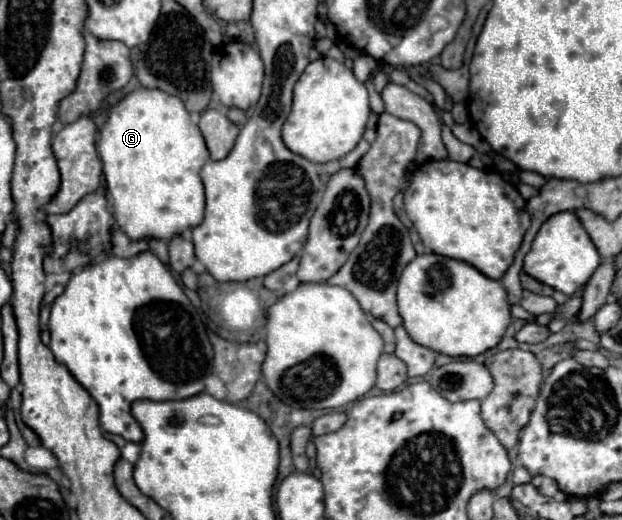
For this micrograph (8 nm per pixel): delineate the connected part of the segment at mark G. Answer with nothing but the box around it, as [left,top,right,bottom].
[98,88,210,240]

